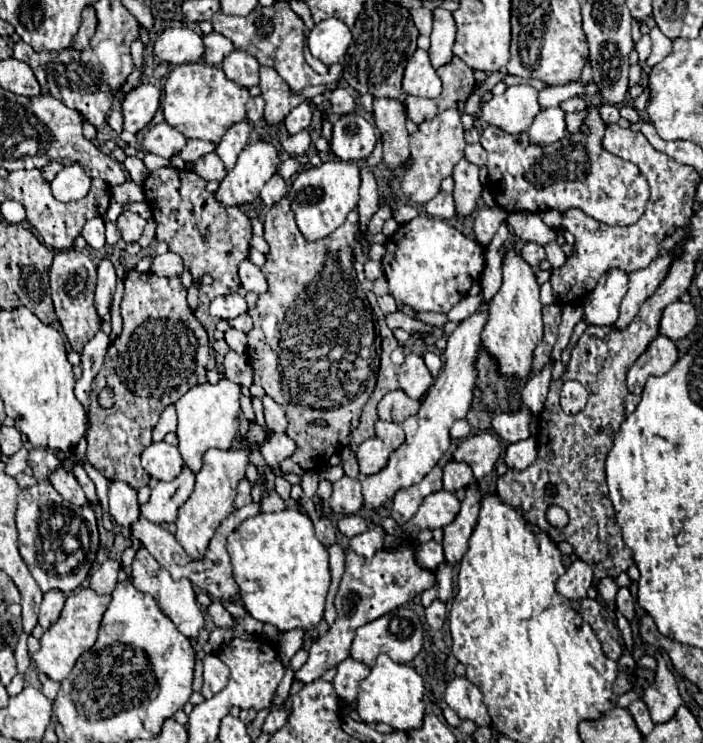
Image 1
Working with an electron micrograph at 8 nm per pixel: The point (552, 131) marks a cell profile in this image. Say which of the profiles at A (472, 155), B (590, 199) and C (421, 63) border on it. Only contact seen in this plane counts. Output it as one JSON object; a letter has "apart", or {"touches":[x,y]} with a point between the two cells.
{"A":"apart","B":{"touches":[539,144]},"C":"apart"}

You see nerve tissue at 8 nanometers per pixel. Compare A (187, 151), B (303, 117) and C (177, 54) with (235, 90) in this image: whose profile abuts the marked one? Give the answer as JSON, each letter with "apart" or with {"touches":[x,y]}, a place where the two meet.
{"A":{"touches":[202,140]},"B":"apart","C":{"touches":[188,62]}}

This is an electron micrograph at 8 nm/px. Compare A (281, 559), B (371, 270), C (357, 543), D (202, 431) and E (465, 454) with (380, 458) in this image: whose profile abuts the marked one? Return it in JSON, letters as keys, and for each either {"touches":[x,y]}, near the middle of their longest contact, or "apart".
{"A":"apart","B":"apart","C":"apart","D":"apart","E":"apart"}

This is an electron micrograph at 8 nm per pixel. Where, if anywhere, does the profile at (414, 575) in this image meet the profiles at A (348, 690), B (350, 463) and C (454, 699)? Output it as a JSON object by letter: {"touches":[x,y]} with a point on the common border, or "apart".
{"A":{"touches":[342,660]},"B":"apart","C":"apart"}

